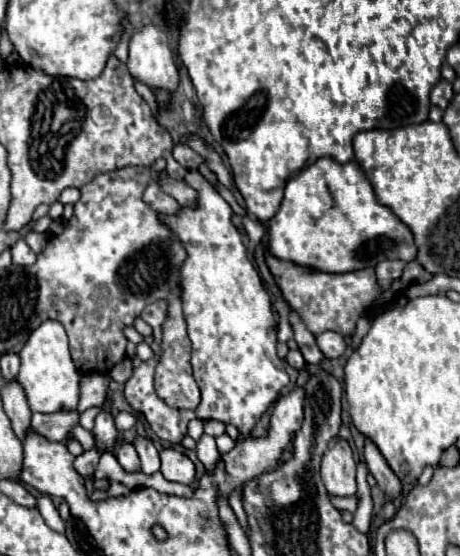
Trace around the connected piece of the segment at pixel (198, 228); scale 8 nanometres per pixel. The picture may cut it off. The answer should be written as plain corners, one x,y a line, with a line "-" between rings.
186,176
186,182
198,190
198,208
182,208
178,216
160,214
160,220
180,236
188,252
188,260
182,266
182,304
192,342
194,378
202,390
202,400
194,410
176,410
154,392
162,324
168,316
166,302
154,302
142,312
142,320
154,328
154,358
134,368
134,374
124,388
130,406
136,412
142,412
152,430
170,444
180,444
192,418
212,418
224,424
234,424
242,436
250,436
256,422
288,384
284,364
276,356
276,318
272,300
262,286
254,262
246,254
242,236
230,222
232,208
204,180
204,176

